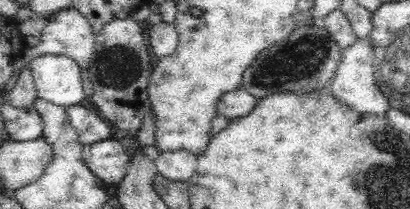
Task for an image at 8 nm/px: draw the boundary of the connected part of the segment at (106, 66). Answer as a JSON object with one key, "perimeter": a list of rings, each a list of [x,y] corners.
{"perimeter":[[[130,16],[113,19],[104,24],[96,35],[92,57],[88,64],[90,82],[93,83],[91,104],[97,107],[105,118],[114,123],[121,131],[132,136],[144,115],[151,109],[148,97],[148,82],[152,73],[147,40],[139,22]]]}

